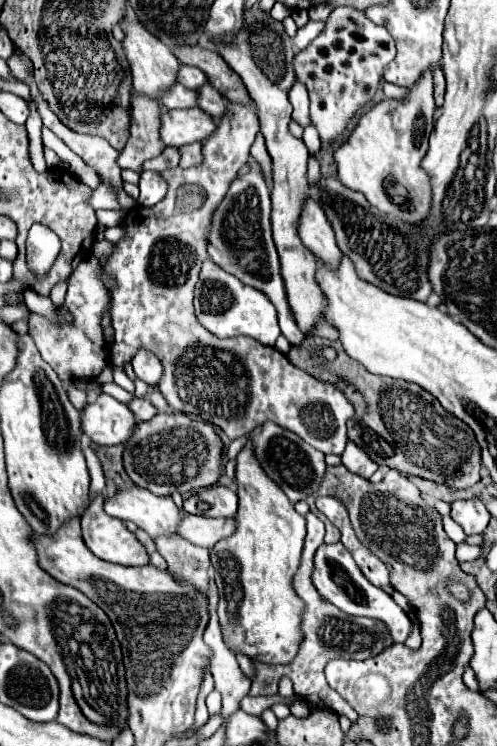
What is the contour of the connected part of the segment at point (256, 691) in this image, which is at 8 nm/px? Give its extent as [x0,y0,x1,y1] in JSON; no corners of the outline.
[250,512,392,722]

